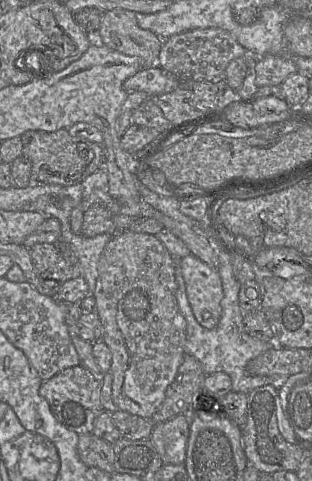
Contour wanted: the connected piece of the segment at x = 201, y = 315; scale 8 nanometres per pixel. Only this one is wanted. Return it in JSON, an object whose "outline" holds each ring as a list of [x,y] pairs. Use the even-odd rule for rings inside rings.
{"outline":[[[192,253],[180,260],[180,268],[196,320],[206,329],[215,328],[222,314],[223,287],[219,272]]]}

